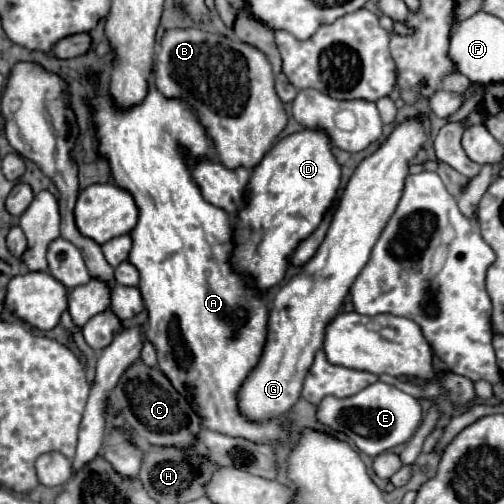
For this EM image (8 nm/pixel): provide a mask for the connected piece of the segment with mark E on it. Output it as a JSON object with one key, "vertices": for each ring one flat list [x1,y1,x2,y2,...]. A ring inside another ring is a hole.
{"vertices":[[375,381,357,395,345,399,327,395,317,407,317,421,333,433,345,433,359,451,375,457,413,437,417,425,421,423,421,405,419,399,403,393,401,389]]}

